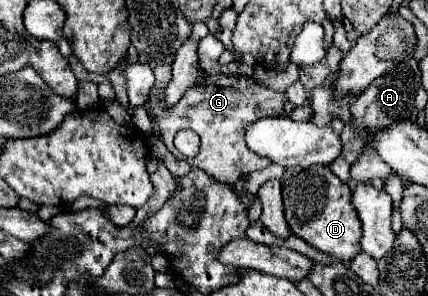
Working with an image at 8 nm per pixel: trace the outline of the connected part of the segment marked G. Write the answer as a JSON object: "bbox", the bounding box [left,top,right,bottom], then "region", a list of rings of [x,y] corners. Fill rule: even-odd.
{"bbox":[150,75,286,183],"region":[[[210,75],[208,81],[194,83],[192,87],[186,89],[182,99],[168,107],[164,103],[164,93],[158,93],[156,87],[150,89],[150,111],[154,117],[154,123],[158,125],[158,131],[162,135],[162,141],[170,149],[172,155],[182,159],[182,153],[174,147],[174,135],[178,129],[192,129],[198,133],[202,145],[200,151],[194,159],[186,159],[192,167],[204,169],[210,177],[216,177],[216,181],[222,183],[236,183],[242,175],[258,171],[268,167],[272,161],[266,157],[260,157],[244,145],[244,125],[250,125],[256,119],[262,117],[276,117],[282,113],[286,95],[272,91],[264,85],[258,83],[258,93],[256,93],[256,81],[250,77],[240,77],[240,75]]]}

